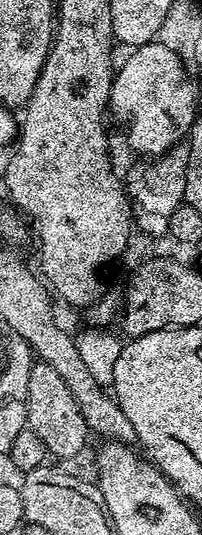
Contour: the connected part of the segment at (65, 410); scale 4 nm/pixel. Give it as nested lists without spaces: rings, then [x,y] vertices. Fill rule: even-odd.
[[[41,362],[33,363],[30,370],[30,386],[26,398],[28,411],[27,427],[42,438],[49,457],[57,456],[60,460],[68,460],[76,456],[84,448],[84,443],[90,439],[90,433],[82,414],[78,410],[78,402],[74,402],[74,394],[70,394],[66,382],[56,373],[54,366]]]

